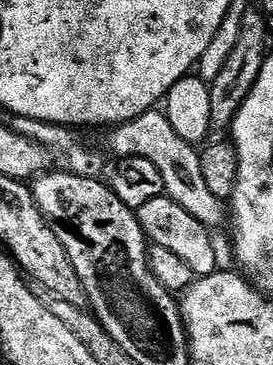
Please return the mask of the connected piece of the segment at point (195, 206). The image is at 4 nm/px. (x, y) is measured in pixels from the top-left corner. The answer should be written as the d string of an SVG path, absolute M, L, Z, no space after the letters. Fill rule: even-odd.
M162 109L147 110L133 120L120 122L110 131L110 134L112 150L110 153L112 155L115 153L116 159L144 158L149 160L149 164L154 164L157 172L161 172L166 197L181 204L185 212L197 216L197 220L208 224L222 220L223 210L225 214L225 202L220 195L209 190L209 184L205 184L200 151L192 143L181 140L177 132L173 132L173 124L169 124L167 115Z

